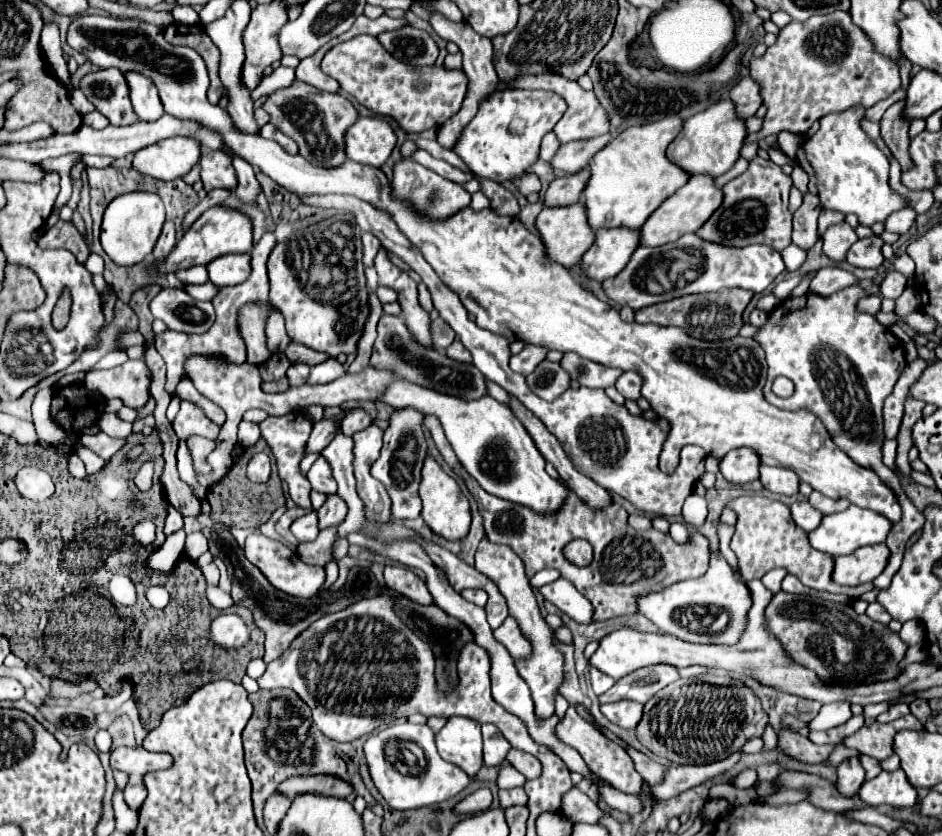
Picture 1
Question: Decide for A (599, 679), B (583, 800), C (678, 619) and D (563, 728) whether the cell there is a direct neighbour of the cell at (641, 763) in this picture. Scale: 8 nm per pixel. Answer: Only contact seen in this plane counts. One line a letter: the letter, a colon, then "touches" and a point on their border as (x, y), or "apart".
A: apart
B: apart
C: apart
D: touches (633, 764)

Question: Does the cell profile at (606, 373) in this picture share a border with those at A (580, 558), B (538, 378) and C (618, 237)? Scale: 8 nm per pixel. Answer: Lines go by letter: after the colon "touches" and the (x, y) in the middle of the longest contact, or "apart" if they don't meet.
A: apart
B: touches (565, 370)
C: apart

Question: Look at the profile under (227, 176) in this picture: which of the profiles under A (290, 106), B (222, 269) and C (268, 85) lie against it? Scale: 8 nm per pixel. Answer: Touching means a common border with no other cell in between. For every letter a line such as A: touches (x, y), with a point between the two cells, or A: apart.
A: apart
B: apart
C: apart

